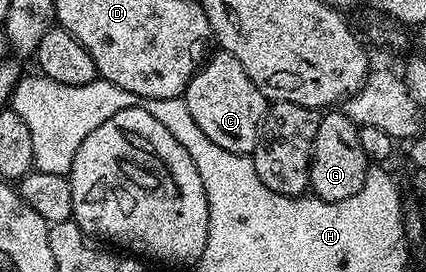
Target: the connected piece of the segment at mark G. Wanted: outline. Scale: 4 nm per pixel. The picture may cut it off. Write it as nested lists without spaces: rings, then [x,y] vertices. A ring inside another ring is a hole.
[[[335,108],[324,113],[317,124],[317,136],[313,140],[310,193],[326,202],[345,200],[364,184],[368,169],[365,148],[361,148],[359,127],[343,114],[342,109]]]

